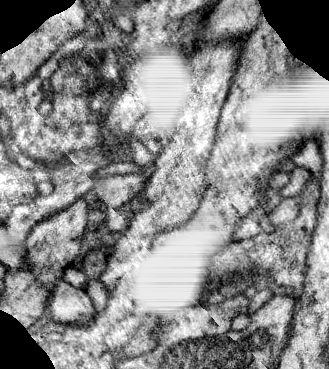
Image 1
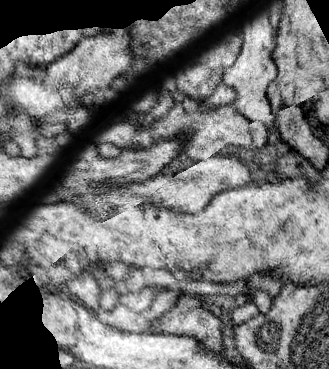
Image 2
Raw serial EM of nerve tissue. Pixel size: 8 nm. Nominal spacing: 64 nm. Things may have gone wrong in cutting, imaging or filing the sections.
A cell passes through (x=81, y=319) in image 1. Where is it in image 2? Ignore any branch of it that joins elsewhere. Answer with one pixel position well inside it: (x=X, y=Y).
(x=249, y=75)

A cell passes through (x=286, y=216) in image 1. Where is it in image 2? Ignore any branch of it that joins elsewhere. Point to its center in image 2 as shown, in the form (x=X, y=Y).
(x=140, y=300)

